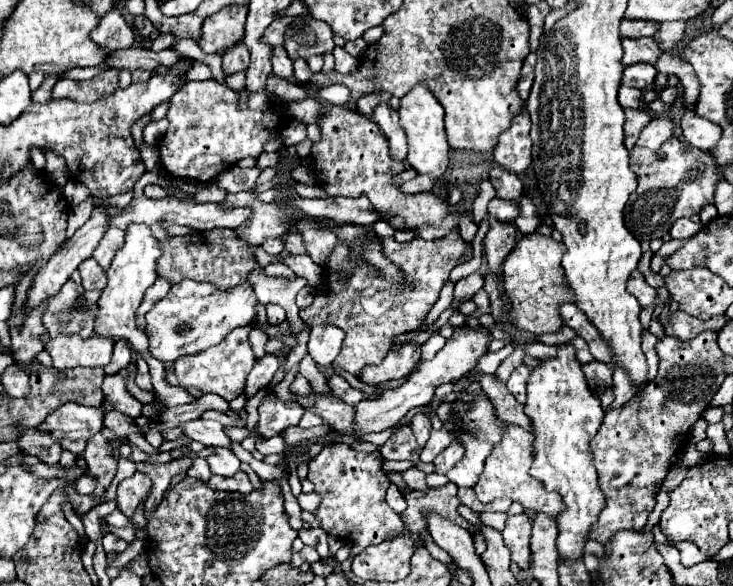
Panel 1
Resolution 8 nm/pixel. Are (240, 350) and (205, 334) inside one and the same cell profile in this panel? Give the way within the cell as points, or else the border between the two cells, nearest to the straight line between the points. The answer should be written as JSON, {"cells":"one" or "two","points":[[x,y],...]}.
{"cells":"two","points":[[171,367],[179,358],[204,352],[220,344],[233,330],[249,325]]}

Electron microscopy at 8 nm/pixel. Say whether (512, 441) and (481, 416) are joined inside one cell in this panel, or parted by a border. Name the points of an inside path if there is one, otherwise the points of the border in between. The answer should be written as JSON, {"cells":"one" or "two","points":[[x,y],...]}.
{"cells":"two","points":[[473,489],[481,477],[482,469],[484,469],[485,462],[489,458],[490,453],[502,442],[502,437],[506,434],[506,425]]}

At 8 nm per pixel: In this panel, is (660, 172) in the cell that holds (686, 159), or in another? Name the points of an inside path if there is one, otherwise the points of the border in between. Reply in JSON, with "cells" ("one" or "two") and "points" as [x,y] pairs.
{"cells":"one","points":[[676,165]]}

